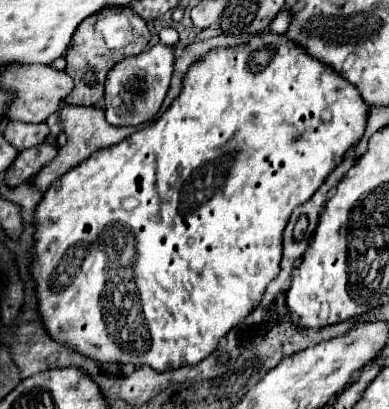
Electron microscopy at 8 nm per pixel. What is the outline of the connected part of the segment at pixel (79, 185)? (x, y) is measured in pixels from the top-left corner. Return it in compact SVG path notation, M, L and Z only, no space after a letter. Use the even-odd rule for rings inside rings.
M265 32L243 46L219 48L205 54L189 68L179 98L157 122L131 134L119 144L109 146L107 150L95 150L87 162L81 162L81 166L75 166L75 170L69 170L63 174L63 178L57 178L43 194L43 202L39 202L35 210L35 246L31 250L33 264L29 270L37 284L37 310L47 334L77 354L95 360L99 366L133 364L167 372L181 366L199 364L217 348L219 340L231 328L235 328L251 310L255 310L255 306L259 306L267 284L279 274L283 230L293 208L307 202L331 174L331 170L335 170L343 154L359 142L365 130L367 114L367 104L355 86L343 80L333 68L305 54L303 48L295 46L285 36ZM143 320L147 322L151 338L143 338Z

